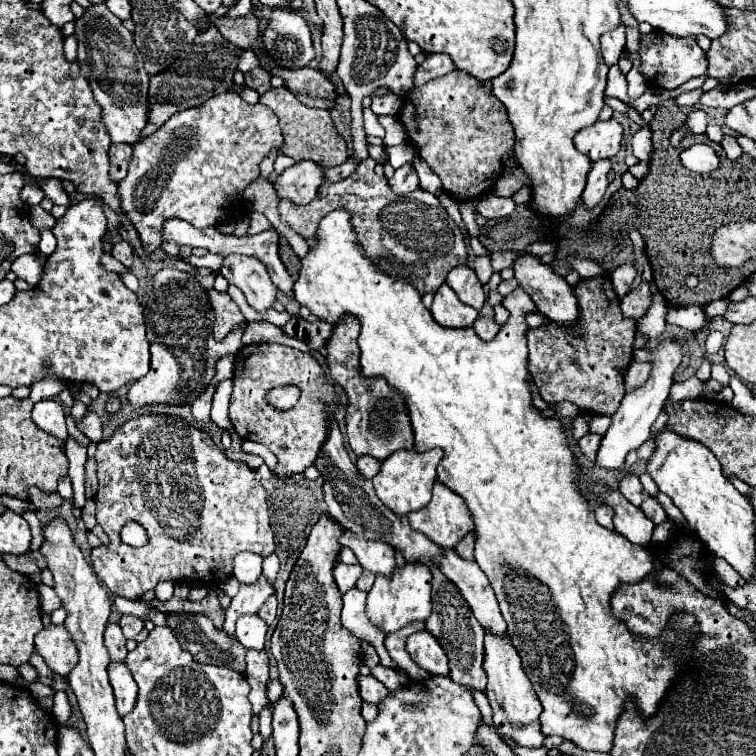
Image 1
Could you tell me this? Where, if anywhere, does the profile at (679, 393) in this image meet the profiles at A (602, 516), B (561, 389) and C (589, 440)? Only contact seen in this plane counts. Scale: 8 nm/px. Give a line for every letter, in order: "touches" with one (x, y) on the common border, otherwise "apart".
A: apart
B: apart
C: apart

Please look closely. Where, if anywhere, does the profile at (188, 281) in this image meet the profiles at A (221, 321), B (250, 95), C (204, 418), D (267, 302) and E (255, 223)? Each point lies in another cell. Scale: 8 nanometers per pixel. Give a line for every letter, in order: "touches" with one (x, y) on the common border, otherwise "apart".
A: touches (214, 320)
B: apart
C: touches (200, 393)
D: apart
E: apart

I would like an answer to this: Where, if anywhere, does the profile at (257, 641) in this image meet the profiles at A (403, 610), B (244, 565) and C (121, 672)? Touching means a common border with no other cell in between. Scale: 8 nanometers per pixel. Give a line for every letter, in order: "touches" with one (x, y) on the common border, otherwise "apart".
A: apart
B: apart
C: apart

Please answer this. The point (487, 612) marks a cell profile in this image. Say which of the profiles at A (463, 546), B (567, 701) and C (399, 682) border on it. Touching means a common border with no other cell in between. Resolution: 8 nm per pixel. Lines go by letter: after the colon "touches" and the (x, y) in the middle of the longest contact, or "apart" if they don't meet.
A: touches (460, 556)
B: touches (494, 595)
C: apart

